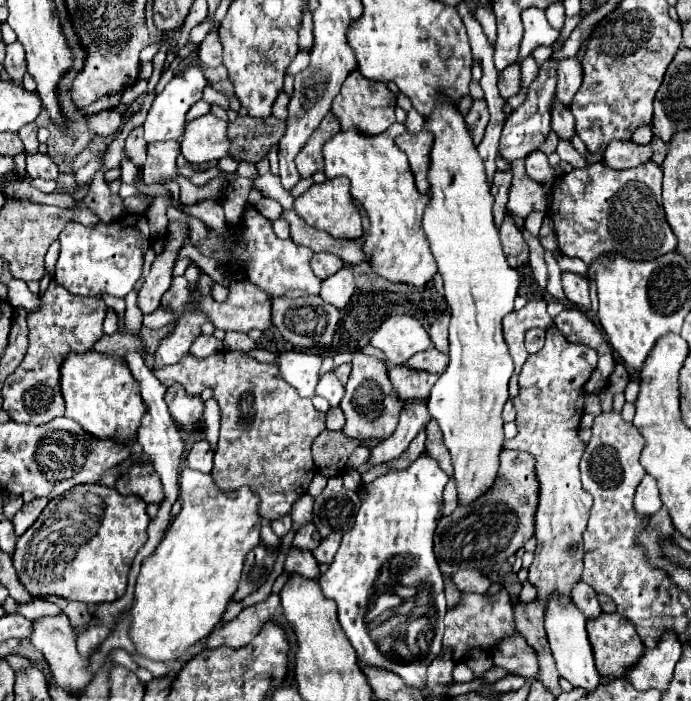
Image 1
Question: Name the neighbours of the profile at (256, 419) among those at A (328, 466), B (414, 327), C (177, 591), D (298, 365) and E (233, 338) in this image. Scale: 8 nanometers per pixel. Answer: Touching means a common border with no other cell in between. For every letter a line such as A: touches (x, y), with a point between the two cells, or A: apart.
A: touches (312, 453)
B: apart
C: touches (236, 489)
D: touches (291, 385)
E: touches (235, 350)

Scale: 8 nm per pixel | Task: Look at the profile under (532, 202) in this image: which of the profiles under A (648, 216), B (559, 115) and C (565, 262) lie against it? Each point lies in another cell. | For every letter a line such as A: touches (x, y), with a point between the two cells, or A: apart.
A: touches (550, 199)
B: apart
C: apart

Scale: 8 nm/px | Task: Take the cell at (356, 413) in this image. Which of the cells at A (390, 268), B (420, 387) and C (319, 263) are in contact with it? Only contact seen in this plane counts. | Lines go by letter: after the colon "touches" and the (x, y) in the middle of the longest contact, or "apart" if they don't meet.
A: apart
B: touches (393, 386)
C: apart

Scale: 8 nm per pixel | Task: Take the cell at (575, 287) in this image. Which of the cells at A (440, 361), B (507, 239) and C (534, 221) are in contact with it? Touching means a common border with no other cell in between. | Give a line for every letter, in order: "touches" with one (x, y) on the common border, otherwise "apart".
A: apart
B: apart
C: apart

